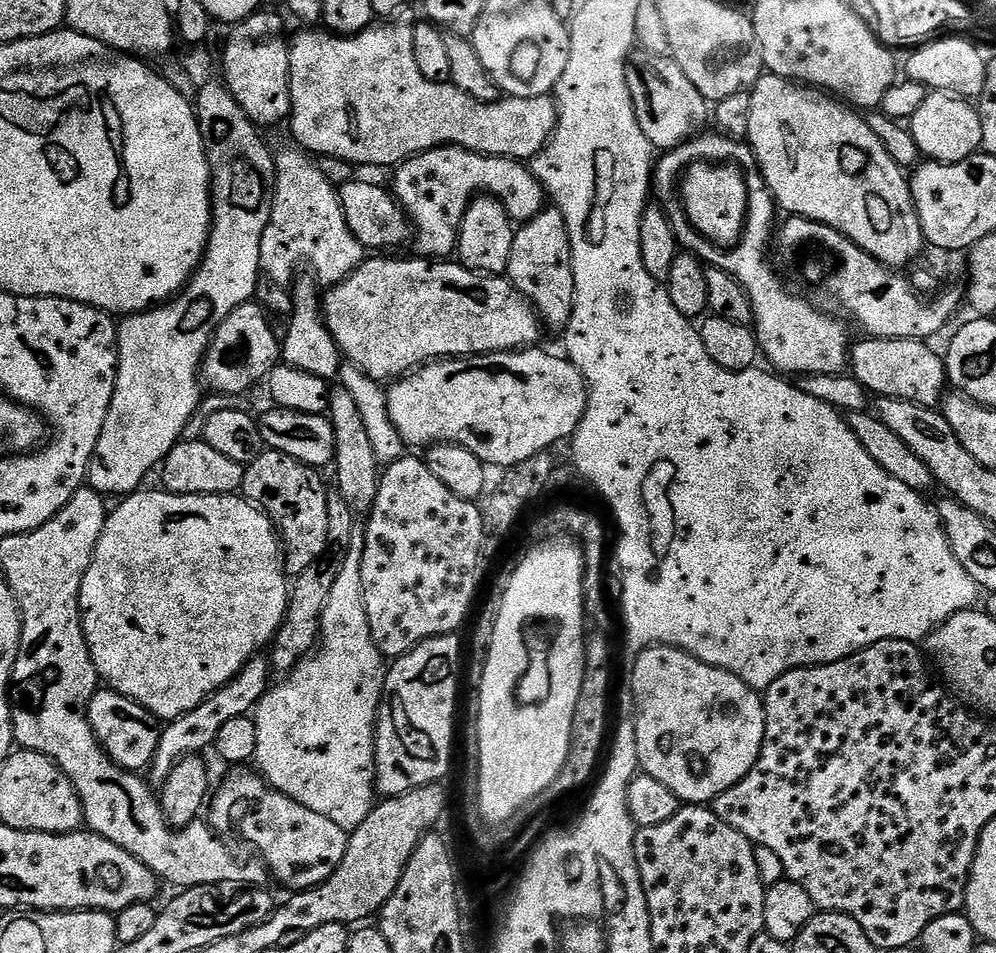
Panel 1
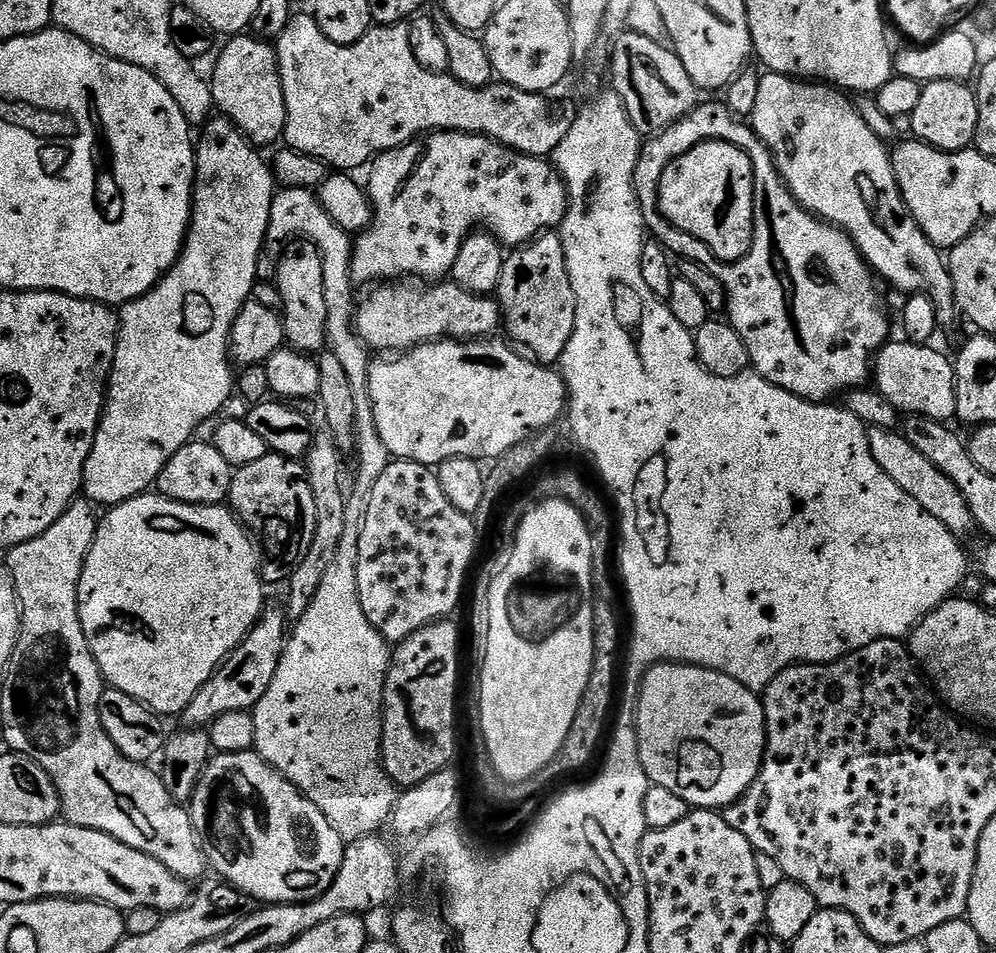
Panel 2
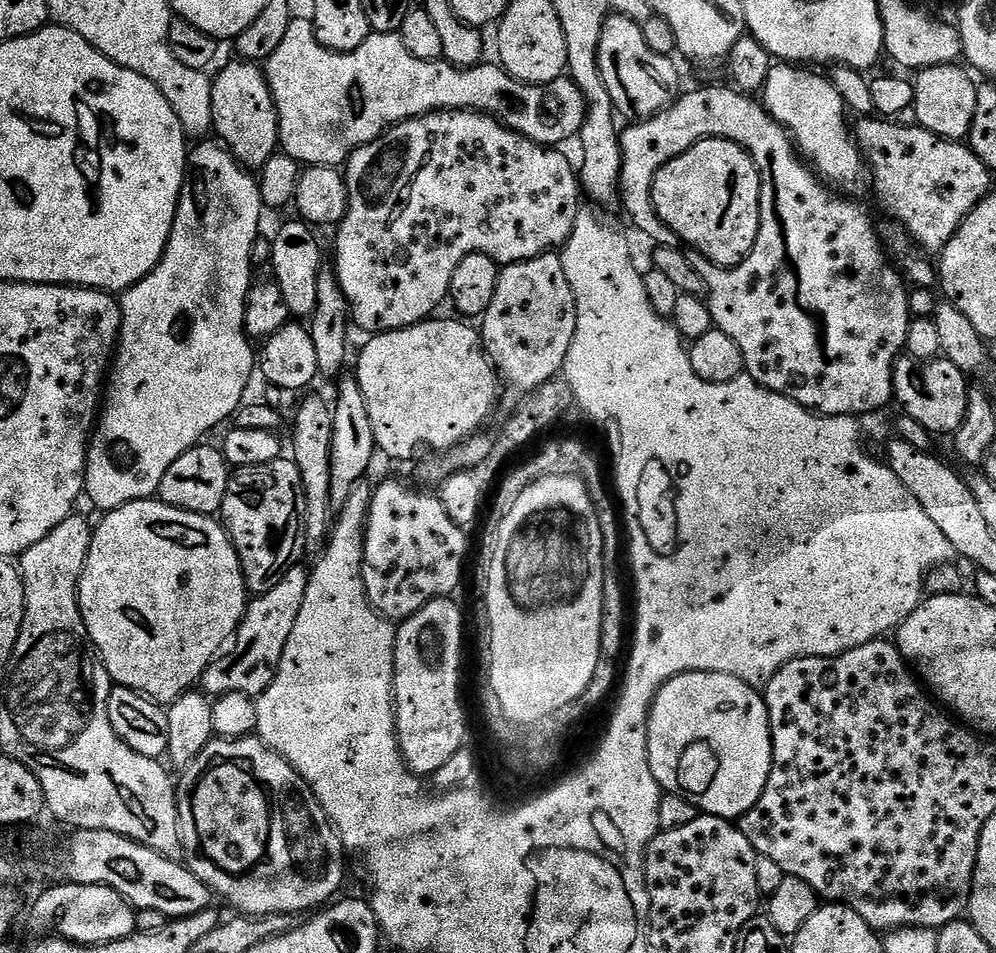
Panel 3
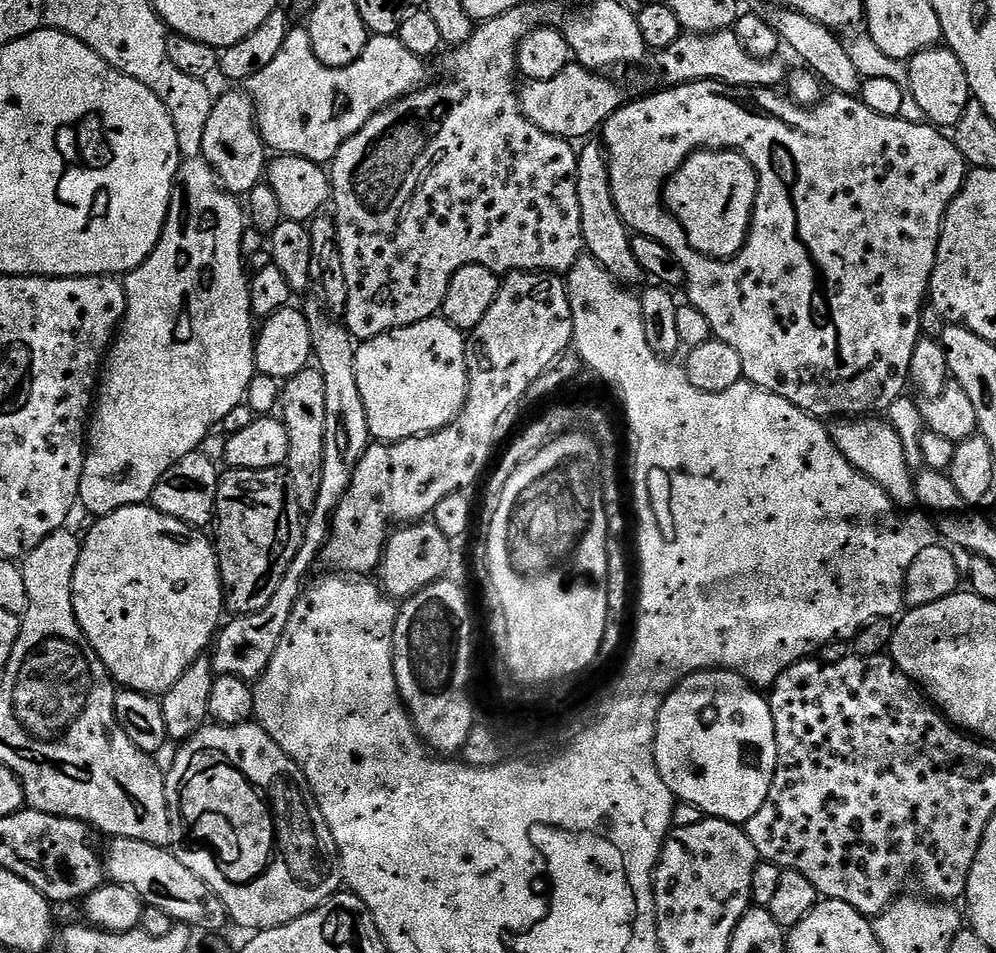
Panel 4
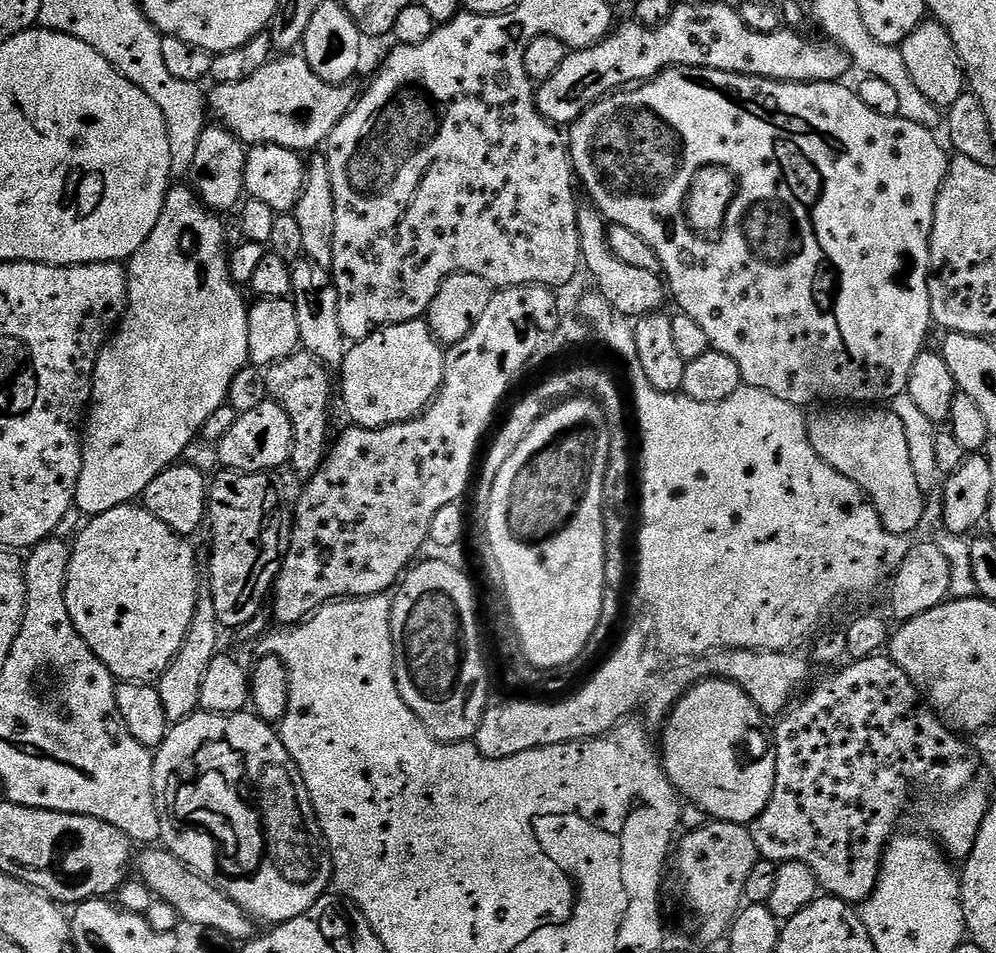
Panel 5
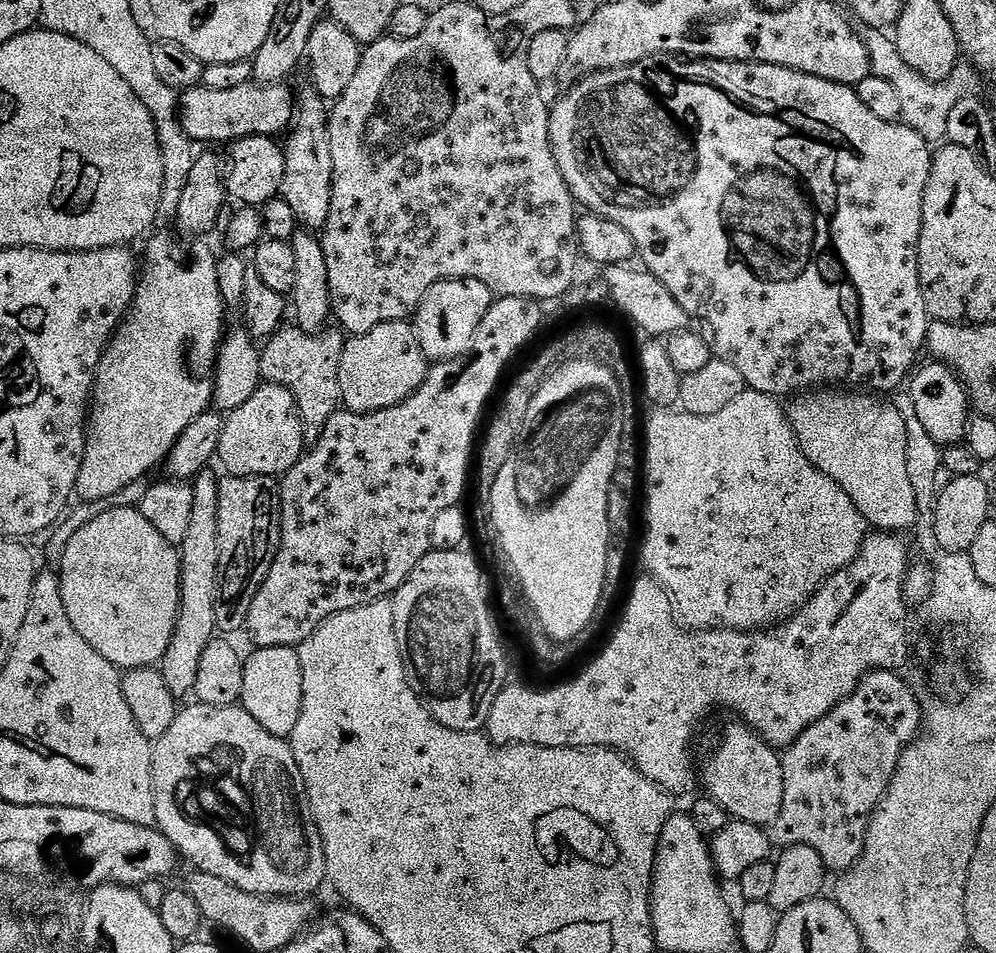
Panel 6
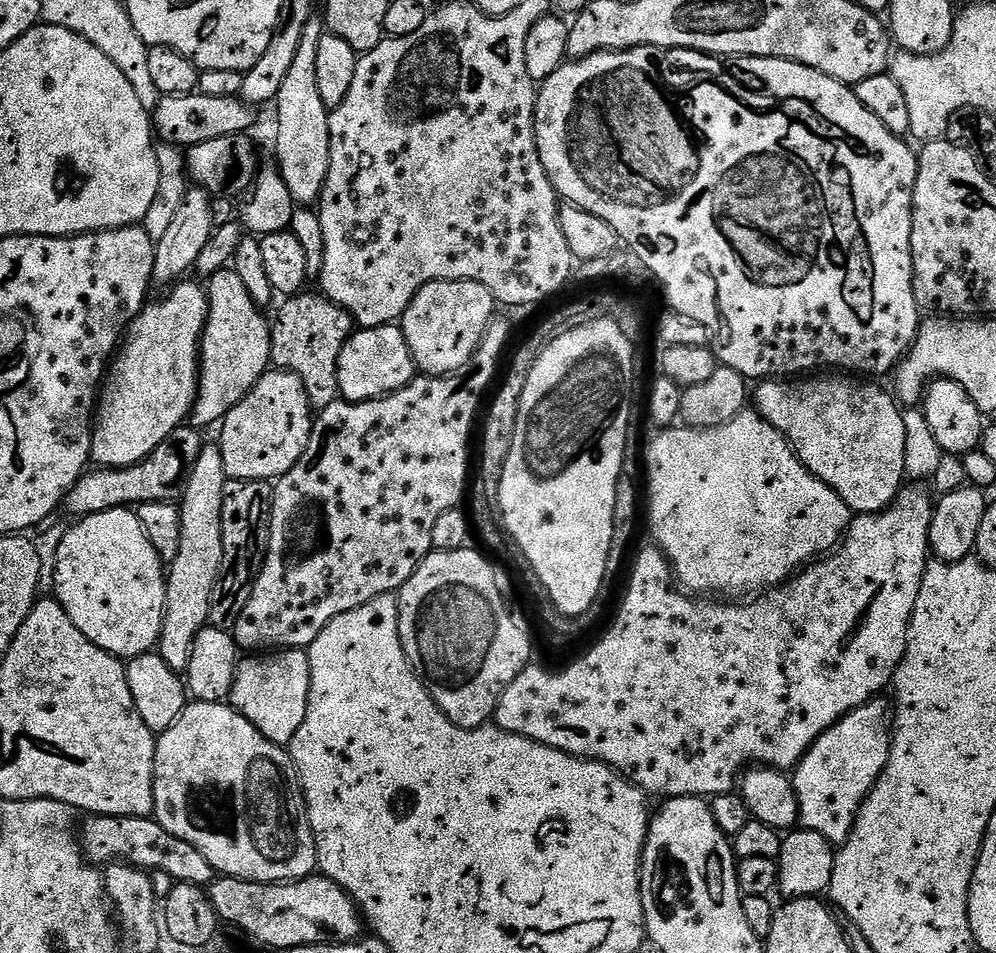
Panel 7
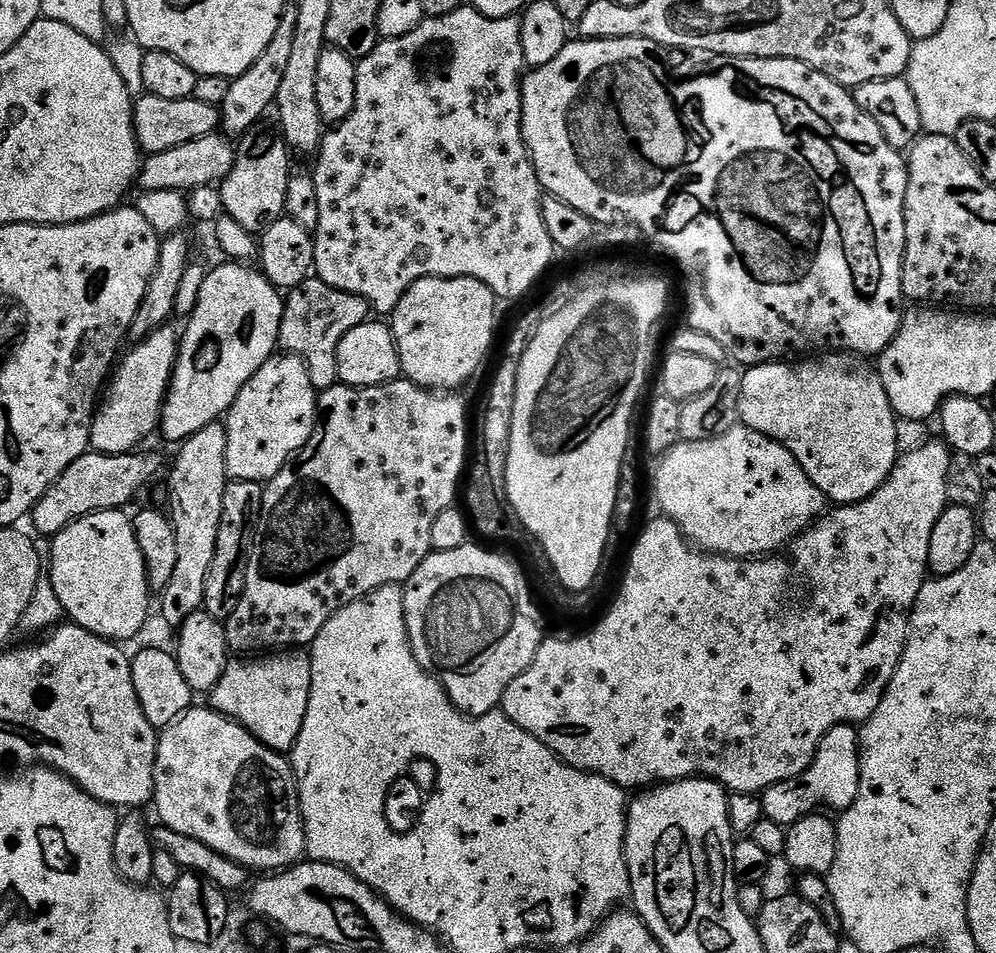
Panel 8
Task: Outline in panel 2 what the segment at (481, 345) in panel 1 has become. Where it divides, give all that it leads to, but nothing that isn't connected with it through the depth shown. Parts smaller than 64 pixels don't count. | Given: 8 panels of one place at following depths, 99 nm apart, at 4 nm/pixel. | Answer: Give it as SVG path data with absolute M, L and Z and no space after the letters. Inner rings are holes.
M384 282L379 286L373 287L369 292L372 293L370 293L365 300L363 297L363 299L359 301L356 309L356 315L354 317L356 321L356 332L363 338L364 343L368 345L369 349L376 351L377 348L380 354L403 354L413 348L417 348L420 344L430 344L434 340L443 340L445 338L449 340L479 340L481 338L488 338L495 333L492 331L494 331L495 328L499 329L502 324L500 305L491 295L476 296L472 292L462 290L462 286L451 282Z

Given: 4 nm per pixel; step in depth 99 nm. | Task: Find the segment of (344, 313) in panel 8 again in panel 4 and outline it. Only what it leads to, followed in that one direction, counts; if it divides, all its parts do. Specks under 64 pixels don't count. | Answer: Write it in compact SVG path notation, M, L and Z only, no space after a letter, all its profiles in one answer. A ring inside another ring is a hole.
M315 366L304 368L282 384L282 419L286 426L286 434L290 434L290 450L286 471L292 481L292 493L300 504L301 513L311 514L318 502L318 490L322 490L322 458L326 450L326 382L320 369Z

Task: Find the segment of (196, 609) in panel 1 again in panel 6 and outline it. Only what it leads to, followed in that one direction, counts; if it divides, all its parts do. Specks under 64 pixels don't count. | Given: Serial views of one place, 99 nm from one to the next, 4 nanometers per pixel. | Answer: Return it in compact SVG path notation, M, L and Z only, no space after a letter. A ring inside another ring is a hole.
M135 507L112 508L109 512L98 513L89 524L82 525L69 538L68 545L63 545L58 563L62 602L66 602L66 614L70 614L74 630L78 630L78 634L82 634L82 638L86 638L86 642L90 642L90 646L94 646L94 650L98 650L98 654L106 658L106 662L110 662L118 669L151 668L159 665L170 646L170 638L174 638L174 628L180 613L180 554L177 545L166 542L166 538L162 538L162 534L158 534L158 530L154 530L154 526L150 526L150 522L146 522L146 518L142 518L142 514Z

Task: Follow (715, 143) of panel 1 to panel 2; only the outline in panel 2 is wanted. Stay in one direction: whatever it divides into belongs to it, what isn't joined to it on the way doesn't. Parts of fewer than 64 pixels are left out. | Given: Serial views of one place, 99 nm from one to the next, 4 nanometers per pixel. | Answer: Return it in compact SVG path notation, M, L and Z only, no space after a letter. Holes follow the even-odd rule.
M717 102L717 104L697 103L696 107L693 108L688 115L681 118L676 124L671 124L665 132L660 132L657 136L643 141L640 157L638 158L638 166L634 170L634 190L636 191L638 202L640 203L640 209L644 215L644 227L650 233L651 239L655 241L655 243L661 244L669 254L679 258L681 261L689 260L698 266L706 266L706 270L710 270L710 274L714 274L714 278L718 278L718 282L722 282L722 286L728 295L726 319L729 324L734 326L734 330L738 330L738 334L742 334L742 342L746 342L746 350L752 359L751 367L759 376L766 378L766 382L770 382L774 386L778 386L782 390L786 390L790 394L794 394L803 400L814 400L817 402L831 401L833 398L836 398L832 396L838 395L839 392L841 392L841 394L847 394L851 392L852 389L859 388L869 383L870 365L873 363L876 353L879 352L885 344L889 343L890 336L888 336L888 331L892 328L891 322L888 321L888 308L884 305L884 296L880 293L880 288L882 289L881 281L878 279L876 273L869 268L868 263L864 260L863 254L858 250L858 246L851 240L844 229L838 228L834 224L829 224L827 220L821 220L819 216L807 212L807 210L793 198L791 190L784 185L784 180L780 177L780 171L776 169L776 159L772 156L772 151L761 142L758 138L758 134L752 129L751 123L733 116L728 110L728 105L723 102ZM712 140L732 143L749 155L750 162L753 164L753 178L756 184L755 199L760 202L764 200L764 208L760 206L755 209L752 248L742 259L732 263L718 260L714 253L699 241L698 238L692 237L686 231L680 230L678 226L672 225L671 222L663 216L659 208L659 183L662 180L663 171L666 170L675 159L678 159L680 155L684 155L691 150L692 147ZM815 264L821 264L821 266L824 267L825 274L832 280L828 280L823 284L823 282L812 273L812 267L814 267Z

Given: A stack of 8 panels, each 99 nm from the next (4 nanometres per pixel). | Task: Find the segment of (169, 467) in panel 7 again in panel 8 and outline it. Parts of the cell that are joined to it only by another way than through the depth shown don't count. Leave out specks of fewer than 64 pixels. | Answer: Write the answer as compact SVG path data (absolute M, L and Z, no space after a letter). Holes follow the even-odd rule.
M89 450L82 454L63 474L53 482L50 490L32 507L30 521L45 538L57 536L66 526L78 518L86 518L95 512L115 512L127 509L128 503L161 476L166 468L166 460L156 452L137 450L128 454L102 454Z

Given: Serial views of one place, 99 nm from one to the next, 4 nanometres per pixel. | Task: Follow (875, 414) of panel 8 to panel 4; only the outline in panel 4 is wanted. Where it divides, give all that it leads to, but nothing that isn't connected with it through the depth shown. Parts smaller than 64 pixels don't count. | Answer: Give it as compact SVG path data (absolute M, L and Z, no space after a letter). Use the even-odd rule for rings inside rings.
M844 418L833 423L830 431L838 450L859 472L866 474L892 499L893 505L916 504L914 472L906 462L902 439L897 430L884 418Z

